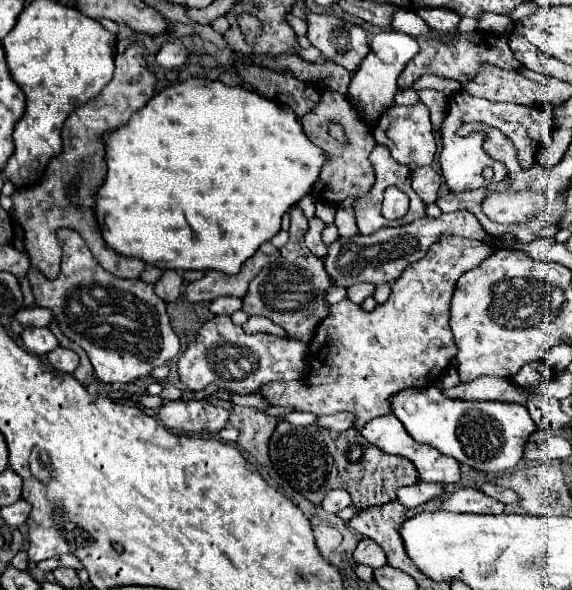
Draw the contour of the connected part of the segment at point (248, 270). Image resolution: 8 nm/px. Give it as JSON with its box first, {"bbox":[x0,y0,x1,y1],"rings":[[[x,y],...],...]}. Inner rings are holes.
{"bbox":[187,242,279,302],"rings":[[[265,242],[259,246],[259,250],[253,254],[253,258],[249,258],[249,262],[245,262],[245,266],[241,266],[239,274],[229,276],[229,274],[211,270],[201,280],[195,280],[187,286],[187,298],[191,302],[211,302],[219,296],[243,298],[249,282],[259,274],[259,270],[263,266],[273,262],[277,258],[277,254],[279,254],[279,250],[271,242]]]}

